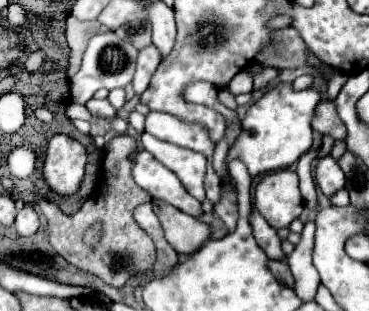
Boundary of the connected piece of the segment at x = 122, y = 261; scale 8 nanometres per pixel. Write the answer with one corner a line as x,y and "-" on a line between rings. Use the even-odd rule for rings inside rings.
128,134
114,136
108,142
108,152
104,154
104,162
102,162
104,174
100,188
94,190
94,194
88,200
84,200
80,210
72,216
64,214
54,202
46,200
44,196
36,196
34,200
34,206
40,208
40,212
48,218
50,244
54,246
54,250
58,250
58,254
62,254
70,264
78,266
80,270
96,274
114,288
122,288
126,282
136,280
140,274
152,270
156,262
154,242
132,218
132,210
138,204
150,202
150,194
146,194
132,178
132,168
134,168
132,158
136,150
138,150
138,142
-
94,222
102,222
102,232
100,232
100,240
94,246
88,246
84,242
84,234

